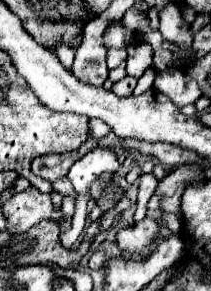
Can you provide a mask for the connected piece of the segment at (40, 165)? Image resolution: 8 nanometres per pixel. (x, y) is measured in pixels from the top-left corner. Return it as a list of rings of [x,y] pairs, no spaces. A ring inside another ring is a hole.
[[[88,135],[88,139],[82,143],[82,147],[78,147],[76,151],[70,153],[58,153],[58,155],[42,155],[38,159],[32,161],[32,173],[54,183],[58,179],[64,179],[68,175],[68,169],[82,159],[88,151],[98,147],[98,139],[94,139],[92,135]]]

